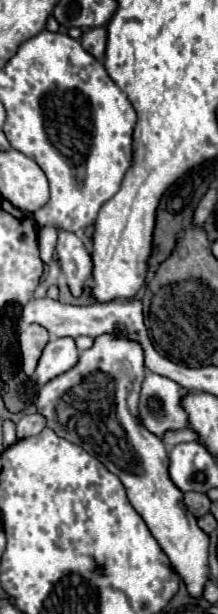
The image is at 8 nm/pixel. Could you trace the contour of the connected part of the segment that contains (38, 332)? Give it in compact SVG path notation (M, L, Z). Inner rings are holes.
M28 326L20 334L20 350L22 350L22 362L24 362L26 376L30 378L36 376L36 364L48 340L50 340L50 334L46 334L42 326Z

